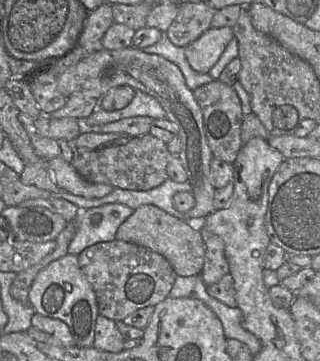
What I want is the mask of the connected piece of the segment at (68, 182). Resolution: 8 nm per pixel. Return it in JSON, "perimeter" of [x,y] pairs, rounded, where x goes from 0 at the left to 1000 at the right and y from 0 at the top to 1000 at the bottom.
{"perimeter":[[[194,438],[144,443],[184,524],[263,548],[313,548],[341,537],[347,512],[288,507],[253,490],[228,457]]]}

